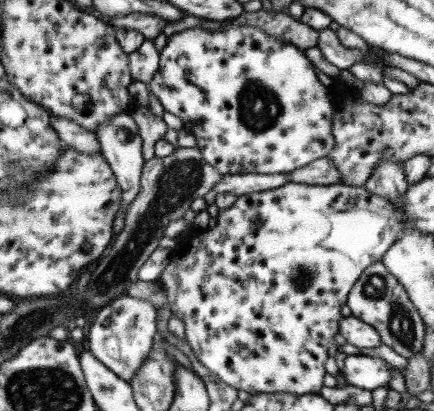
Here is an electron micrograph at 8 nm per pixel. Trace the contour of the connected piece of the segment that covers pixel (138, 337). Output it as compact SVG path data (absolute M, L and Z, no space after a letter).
M126 296L118 298L110 304L101 307L90 330L88 330L88 346L91 353L100 359L104 366L115 372L122 380L131 382L136 371L149 357L149 352L155 344L156 318L158 312L148 301Z

